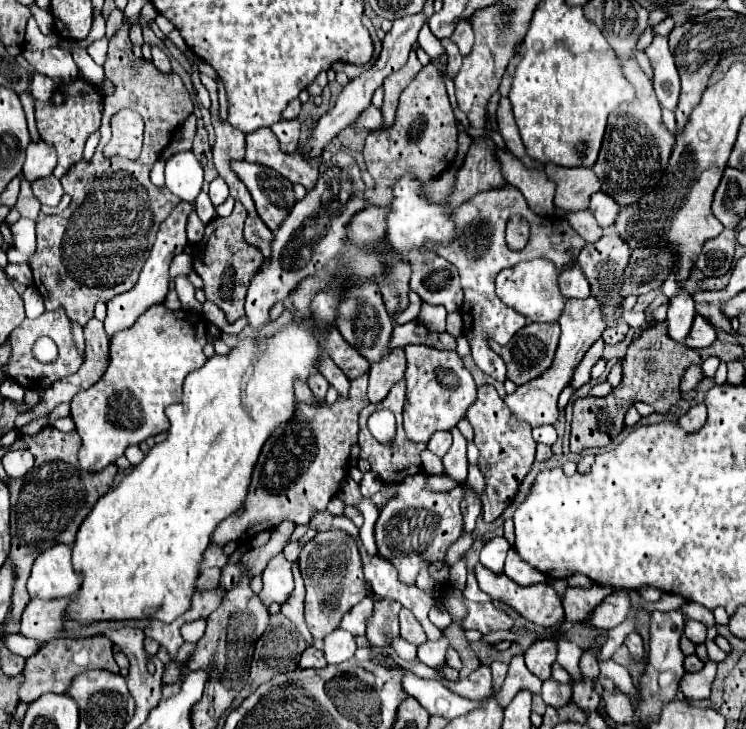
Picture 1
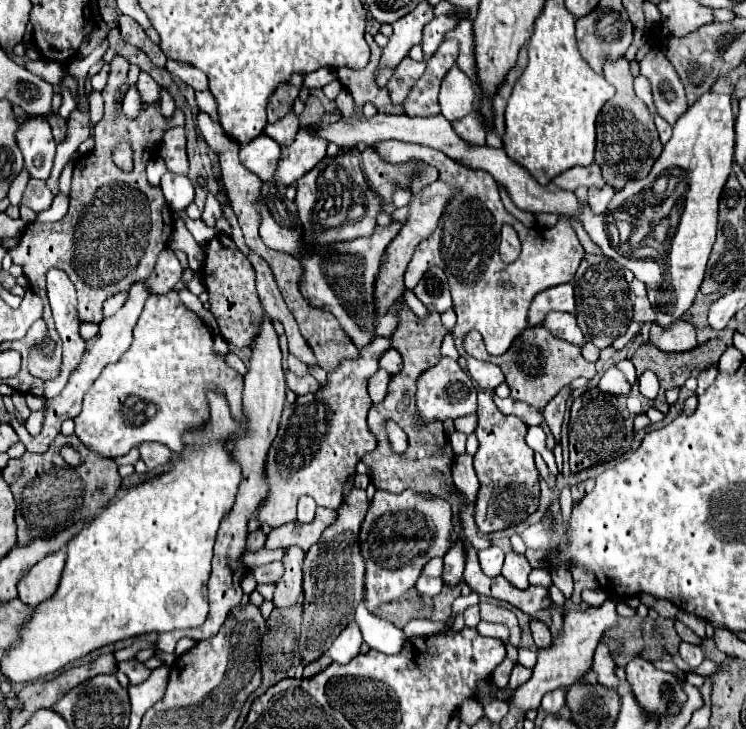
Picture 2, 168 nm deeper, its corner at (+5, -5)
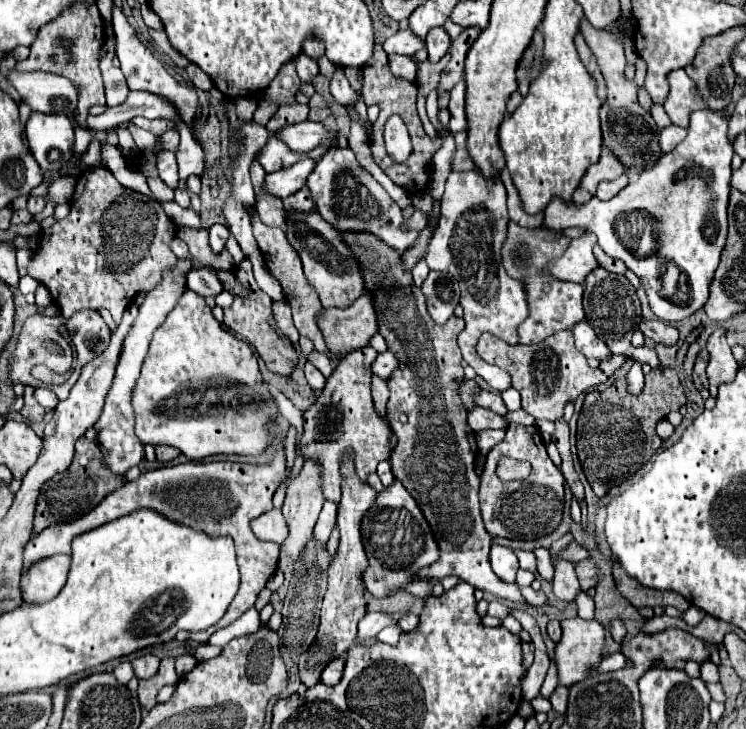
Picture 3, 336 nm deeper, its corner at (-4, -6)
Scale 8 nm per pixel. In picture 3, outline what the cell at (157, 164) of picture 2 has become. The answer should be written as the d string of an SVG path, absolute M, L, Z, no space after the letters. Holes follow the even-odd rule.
M160 151L158 153L158 171L160 171L160 179L168 187L176 189L180 177L178 177L178 167L176 167L176 157L172 151Z

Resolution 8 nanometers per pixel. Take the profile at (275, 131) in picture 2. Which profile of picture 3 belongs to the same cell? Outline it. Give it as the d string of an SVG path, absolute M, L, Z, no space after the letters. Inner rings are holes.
M286 103L286 105L280 105L280 109L272 115L272 119L268 121L266 129L270 133L286 127L286 125L292 125L292 123L302 123L308 119L308 105L300 105L300 103Z

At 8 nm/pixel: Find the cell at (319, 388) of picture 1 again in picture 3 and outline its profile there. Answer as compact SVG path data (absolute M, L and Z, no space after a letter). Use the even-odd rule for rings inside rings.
M306 363L304 365L304 373L306 373L306 379L310 383L310 387L314 391L322 391L324 389L324 383L326 383L326 377L312 365L312 363Z

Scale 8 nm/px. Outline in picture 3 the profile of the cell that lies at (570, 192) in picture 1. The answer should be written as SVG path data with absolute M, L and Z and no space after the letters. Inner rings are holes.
M604 147L604 149L602 149L602 155L600 155L600 161L594 163L594 165L586 171L580 187L584 187L586 191L590 191L590 193L594 195L600 181L618 179L622 173L626 173L626 167L618 161L618 157L614 157L614 153L610 153L610 151Z

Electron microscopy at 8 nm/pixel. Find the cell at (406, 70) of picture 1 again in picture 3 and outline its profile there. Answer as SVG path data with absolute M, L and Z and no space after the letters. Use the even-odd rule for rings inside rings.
M448 55L442 57L438 63L430 63L430 61L420 63L420 73L418 73L418 77L420 77L420 81L422 81L424 93L430 93L430 91L438 85L440 75L442 75L442 69L446 67L446 63L448 63Z

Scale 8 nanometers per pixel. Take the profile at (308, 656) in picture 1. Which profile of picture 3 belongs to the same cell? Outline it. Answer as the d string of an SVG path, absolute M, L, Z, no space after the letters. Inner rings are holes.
M338 657L338 659L330 661L330 665L322 673L322 683L336 685L342 679L342 671L344 671L344 657Z

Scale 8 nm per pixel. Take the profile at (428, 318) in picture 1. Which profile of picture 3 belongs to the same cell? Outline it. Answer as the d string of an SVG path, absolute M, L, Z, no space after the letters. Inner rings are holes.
M420 259L416 265L414 265L414 269L412 269L412 275L414 275L414 285L422 285L422 281L426 279L426 275L428 275L428 265L426 265L426 261L424 259Z

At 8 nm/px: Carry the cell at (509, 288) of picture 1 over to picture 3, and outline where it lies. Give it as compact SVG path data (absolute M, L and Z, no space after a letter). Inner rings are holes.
M580 321L572 329L572 333L574 333L574 339L576 339L578 351L582 351L588 359L604 361L604 359L612 357L612 351L608 349L608 345L602 339L598 339L598 335L594 333L594 329L586 321Z

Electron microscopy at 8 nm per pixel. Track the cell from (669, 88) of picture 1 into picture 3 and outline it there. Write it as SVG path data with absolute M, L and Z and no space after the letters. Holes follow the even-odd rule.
M678 69L670 73L670 95L664 103L664 109L674 125L688 127L690 125L690 113L698 109L708 109L706 101L696 89L696 83L686 75L684 69Z

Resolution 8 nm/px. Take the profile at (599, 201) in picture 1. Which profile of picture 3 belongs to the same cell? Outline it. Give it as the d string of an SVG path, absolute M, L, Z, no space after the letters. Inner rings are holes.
M622 175L622 177L614 179L614 181L604 181L604 183L598 185L596 197L602 199L602 201L608 201L608 199L612 199L620 189L624 189L626 185L628 185L628 175Z

